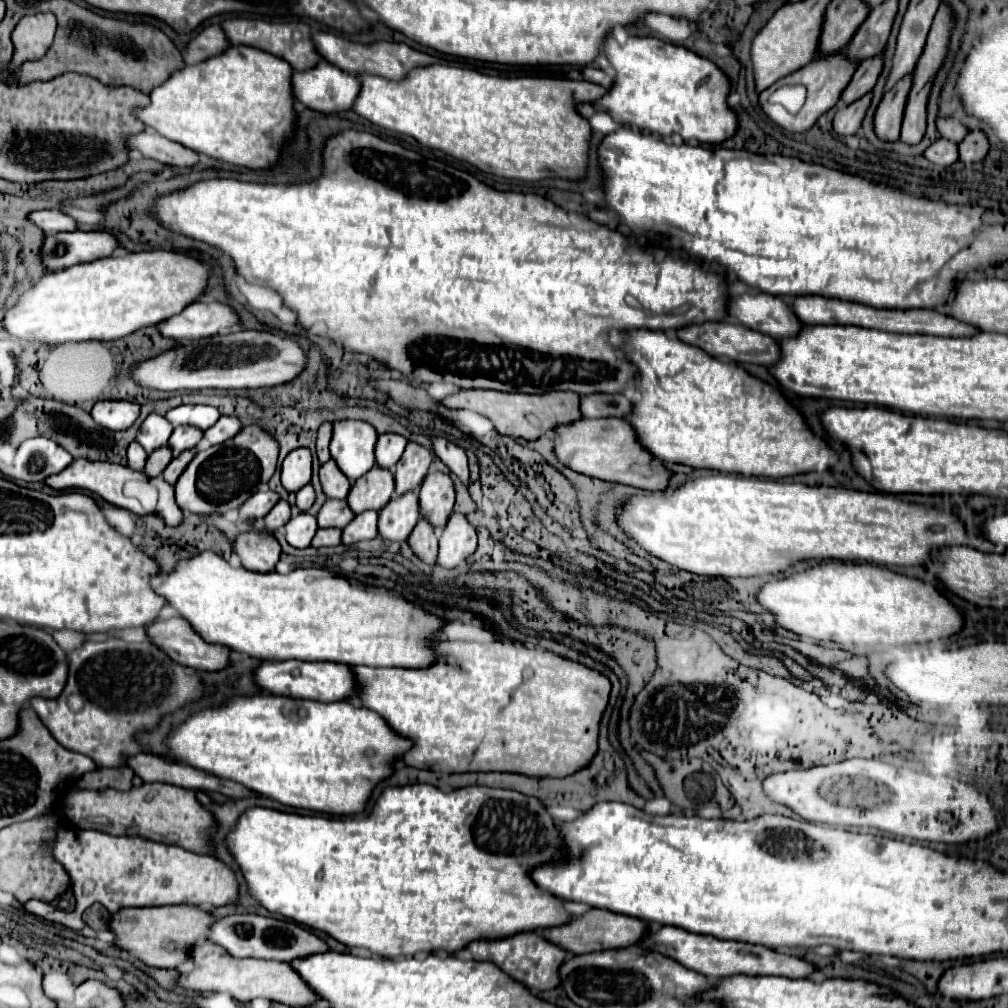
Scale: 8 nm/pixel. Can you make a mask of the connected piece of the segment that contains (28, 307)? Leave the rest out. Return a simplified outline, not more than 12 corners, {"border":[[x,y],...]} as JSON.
{"border":[[171,250],[45,274],[9,334],[117,340],[203,296],[211,266]]}

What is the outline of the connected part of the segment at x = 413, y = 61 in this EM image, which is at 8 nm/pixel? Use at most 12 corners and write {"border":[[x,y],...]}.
{"border":[[317,32],[321,56],[355,76],[403,80],[439,58],[407,44]]}

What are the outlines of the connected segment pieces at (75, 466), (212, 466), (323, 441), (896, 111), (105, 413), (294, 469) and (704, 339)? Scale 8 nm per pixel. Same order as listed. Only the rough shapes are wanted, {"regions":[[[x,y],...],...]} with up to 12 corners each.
{"regions":[[[79,458],[49,476],[53,490],[89,490],[119,508],[143,514],[123,484],[139,472]],[[257,424],[199,450],[179,508],[239,508],[271,480],[277,440]],[[325,422],[317,432],[317,458],[325,464],[329,456],[331,424]],[[913,72],[905,74],[881,100],[875,132],[897,140],[911,90]],[[101,400],[91,416],[105,428],[127,430],[141,406],[129,400]],[[297,448],[281,466],[287,492],[311,482],[311,452]],[[735,322],[675,332],[715,358],[773,366],[779,342]]]}

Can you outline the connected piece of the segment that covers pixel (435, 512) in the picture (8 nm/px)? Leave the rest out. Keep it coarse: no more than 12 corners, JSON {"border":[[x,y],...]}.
{"border":[[431,470],[419,494],[421,516],[441,528],[455,504],[449,474]]}

